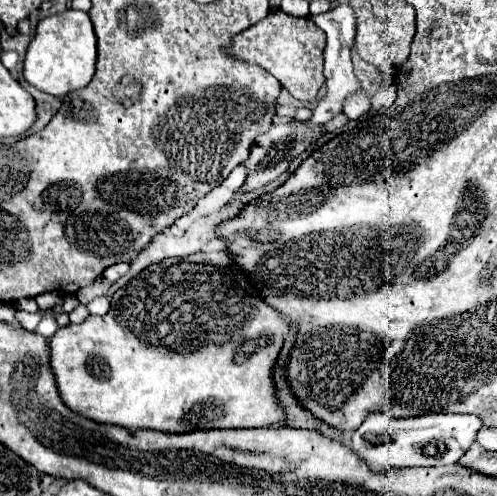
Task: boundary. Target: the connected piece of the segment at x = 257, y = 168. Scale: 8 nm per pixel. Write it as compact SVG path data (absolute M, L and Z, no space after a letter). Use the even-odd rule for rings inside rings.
M287 124L271 126L265 134L259 134L253 148L251 156L247 160L249 172L245 180L245 190L253 190L257 186L263 186L283 174L289 168L291 156L295 158L295 134L293 128ZM269 148L269 150L263 150Z

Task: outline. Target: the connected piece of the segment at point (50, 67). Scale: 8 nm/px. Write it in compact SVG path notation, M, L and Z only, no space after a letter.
M65 10L63 14L53 14L43 18L37 24L35 36L25 54L25 80L39 88L41 92L63 96L71 90L85 88L95 74L95 58L97 58L97 38L93 32L93 24L87 12Z

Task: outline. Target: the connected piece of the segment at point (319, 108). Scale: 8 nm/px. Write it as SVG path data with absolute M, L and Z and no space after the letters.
M345 2L345 4L339 4L325 14L317 14L311 18L327 34L327 46L325 46L325 78L327 78L325 86L327 86L327 92L325 92L325 98L313 108L313 116L307 120L307 124L311 124L311 126L321 126L341 112L341 104L349 94L353 94L361 88L357 76L353 74L353 66L351 66L351 46L353 46L355 32L357 32L357 16L355 16L353 6L349 2Z

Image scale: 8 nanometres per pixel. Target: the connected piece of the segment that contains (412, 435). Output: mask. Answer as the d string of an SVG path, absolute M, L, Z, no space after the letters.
M369 414L353 432L351 450L373 470L389 472L391 468L447 466L455 464L475 440L481 420L469 414L423 414L417 418L393 418L387 414Z

